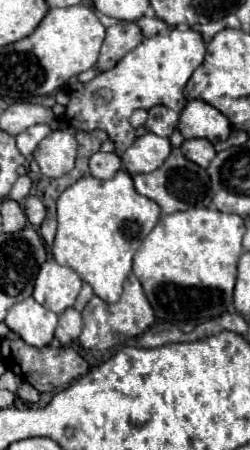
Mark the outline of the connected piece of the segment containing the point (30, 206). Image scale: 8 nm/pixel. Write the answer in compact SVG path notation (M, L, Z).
M28 196L28 198L26 198L24 212L26 212L28 222L34 224L34 226L40 226L42 220L44 220L44 216L46 216L46 208L44 208L44 204L40 202L40 198L36 198L36 196Z

